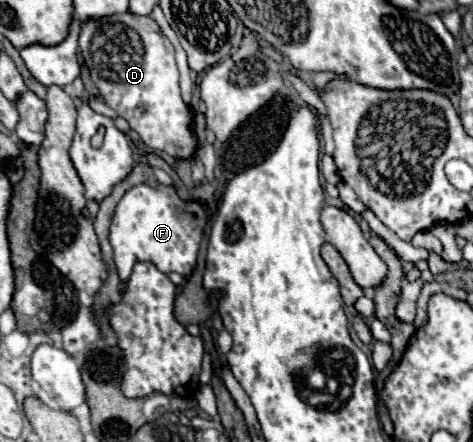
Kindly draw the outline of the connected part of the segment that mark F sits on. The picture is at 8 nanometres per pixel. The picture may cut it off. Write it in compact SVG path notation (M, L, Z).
M159 183L157 187L131 187L115 207L109 235L121 285L129 281L131 269L139 261L151 261L163 273L177 271L179 275L189 277L197 263L199 243L209 221L209 211L209 203L183 201L177 195L175 187L167 187L163 183Z

